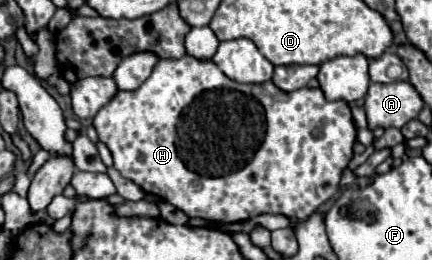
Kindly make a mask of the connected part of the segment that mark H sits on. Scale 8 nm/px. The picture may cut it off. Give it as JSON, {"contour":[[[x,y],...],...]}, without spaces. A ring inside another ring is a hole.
{"contour":[[[184,55],[182,59],[160,59],[152,71],[152,75],[142,83],[140,89],[136,91],[118,91],[114,99],[110,99],[94,117],[92,121],[100,141],[110,149],[114,157],[114,167],[116,171],[134,181],[142,191],[152,193],[160,197],[162,201],[182,209],[188,217],[200,217],[200,219],[210,219],[210,221],[244,221],[262,213],[282,213],[292,217],[292,221],[304,221],[310,213],[314,213],[324,201],[328,201],[336,189],[338,181],[342,177],[342,171],[348,167],[348,161],[352,159],[352,145],[356,141],[356,127],[352,121],[352,113],[344,101],[326,101],[324,93],[320,89],[298,89],[292,93],[278,91],[274,83],[266,81],[260,85],[246,85],[246,83],[236,83],[232,79],[226,79],[222,71],[212,61],[200,61],[196,57]],[[192,105],[192,115],[184,115],[184,109]],[[314,129],[320,131],[320,137],[314,137]]]}

